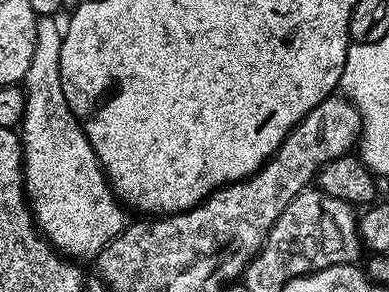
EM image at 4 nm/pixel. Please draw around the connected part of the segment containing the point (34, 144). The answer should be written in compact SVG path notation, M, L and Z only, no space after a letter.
M43 16L39 18L37 24L37 44L33 48L33 61L29 64L29 72L25 72L21 83L26 95L27 103L25 104L25 112L21 123L21 141L23 143L23 189L27 192L27 205L31 207L31 217L39 231L64 258L68 260L79 260L75 258L87 258L93 260L104 250L106 246L121 233L129 224L128 211L122 202L115 197L111 190L111 185L107 183L107 174L103 170L103 165L99 162L97 152L93 152L93 148L89 144L89 140L83 131L83 124L78 118L73 116L73 112L69 108L69 104L65 100L65 92L61 88L61 44L63 43L63 30L55 23L56 19L51 16Z

